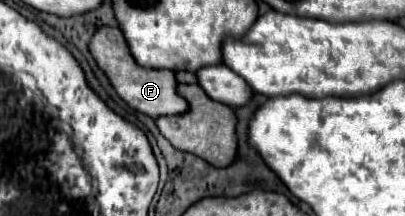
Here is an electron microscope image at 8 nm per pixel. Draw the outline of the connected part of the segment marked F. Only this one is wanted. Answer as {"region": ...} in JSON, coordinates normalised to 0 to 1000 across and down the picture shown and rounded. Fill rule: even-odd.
{"region":[[[254,120],[225,185],[225,250],[235,259],[240,296],[259,324],[259,343],[269,352],[279,407],[289,417],[289,435],[333,509],[373,537],[373,546],[398,546],[398,537],[442,537],[457,528],[462,472],[452,463],[452,444],[437,435],[437,361],[427,324],[368,324],[353,315],[333,287],[333,269],[319,241],[319,204],[304,167],[304,148],[294,130],[269,130]]]}

